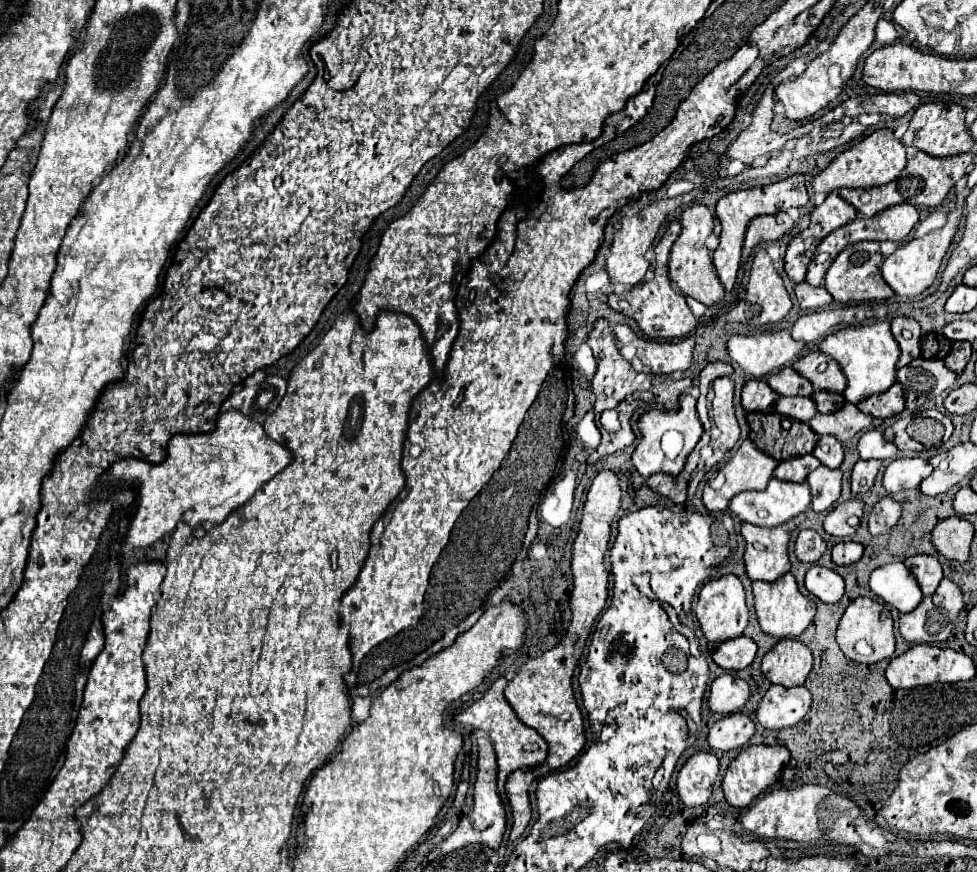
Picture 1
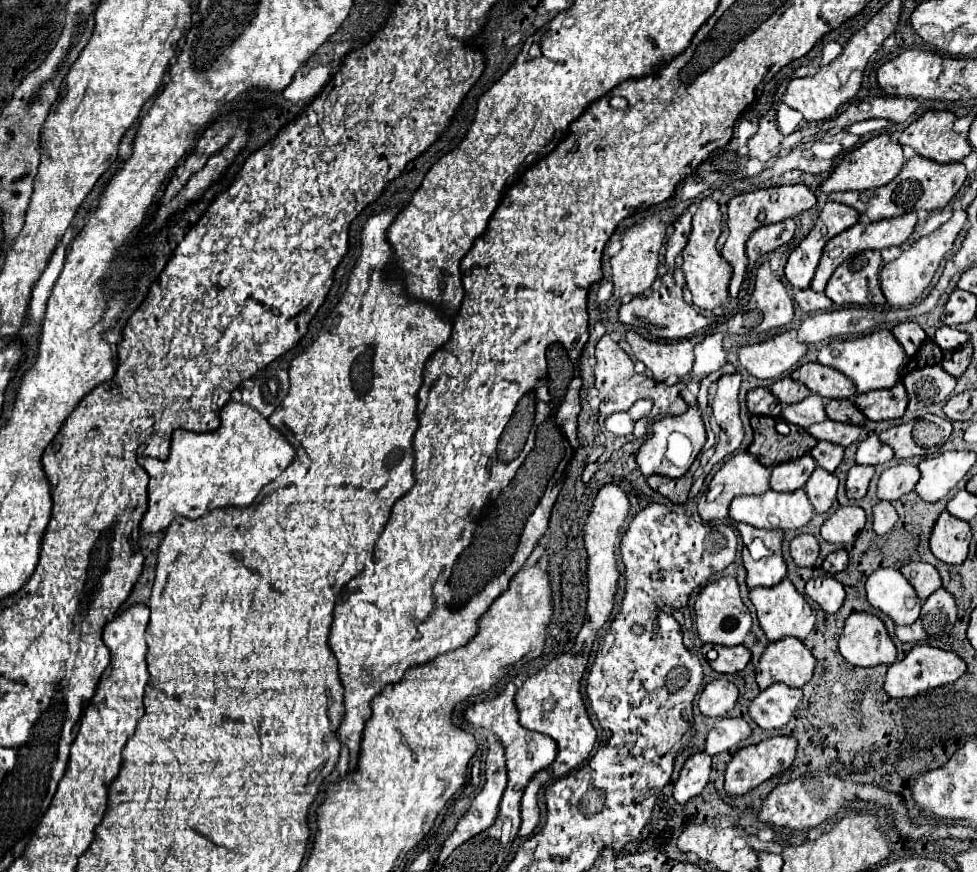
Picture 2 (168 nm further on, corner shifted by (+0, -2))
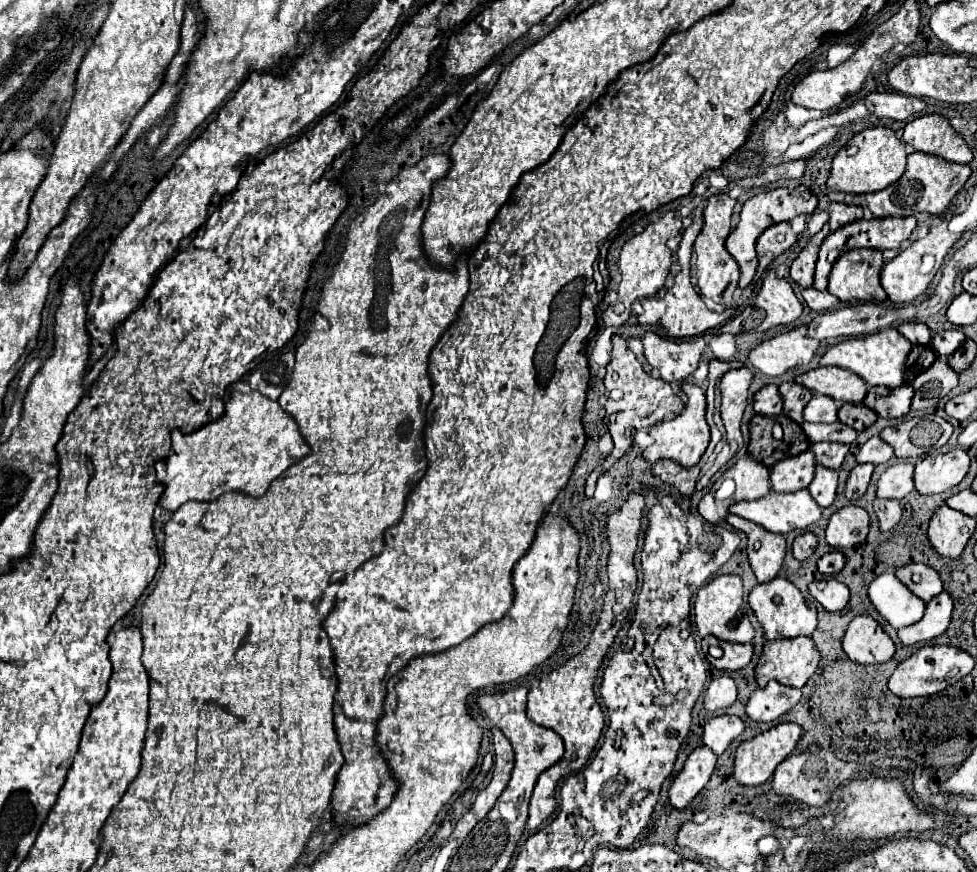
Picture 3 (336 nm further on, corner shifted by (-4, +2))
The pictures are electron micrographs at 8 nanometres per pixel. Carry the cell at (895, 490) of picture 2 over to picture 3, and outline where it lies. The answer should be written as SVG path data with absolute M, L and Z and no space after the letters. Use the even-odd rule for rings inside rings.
M901 462L895 466L889 466L877 484L877 498L895 498L901 500L909 492L915 490L913 484L913 464L911 462Z

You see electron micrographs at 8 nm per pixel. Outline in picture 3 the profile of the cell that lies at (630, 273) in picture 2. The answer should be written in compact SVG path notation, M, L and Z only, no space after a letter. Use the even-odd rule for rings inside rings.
M667 212L659 222L649 224L641 234L635 234L633 238L629 238L619 254L617 266L623 274L623 280L619 284L619 300L629 308L633 300L641 300L647 296L653 296L659 292L659 288L663 288L665 284L665 276L669 274L671 268L671 250L667 248L667 240L671 236L677 236L677 232L681 230L681 218L673 220L671 212ZM675 224L675 226L673 226Z

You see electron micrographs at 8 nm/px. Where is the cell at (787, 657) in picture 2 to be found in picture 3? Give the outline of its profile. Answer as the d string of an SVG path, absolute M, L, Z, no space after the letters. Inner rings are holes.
M795 636L795 638L779 638L779 640L767 640L763 648L763 656L759 658L759 664L755 668L757 684L759 688L765 688L769 680L777 680L791 688L803 688L805 682L815 674L819 666L819 650L815 648L813 640L807 636Z

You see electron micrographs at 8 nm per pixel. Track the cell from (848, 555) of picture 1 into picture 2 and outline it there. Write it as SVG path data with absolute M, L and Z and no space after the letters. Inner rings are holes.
M835 550L835 552L831 552L827 558L825 558L825 562L823 562L823 570L827 572L827 574L837 574L837 572L841 572L841 570L845 570L845 566L849 564L849 554L845 552L845 550Z

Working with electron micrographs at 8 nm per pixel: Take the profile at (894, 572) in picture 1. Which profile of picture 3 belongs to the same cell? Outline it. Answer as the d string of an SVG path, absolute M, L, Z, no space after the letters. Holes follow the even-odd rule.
M885 572L869 584L869 600L895 630L911 626L923 618L925 602L905 588L895 572Z

